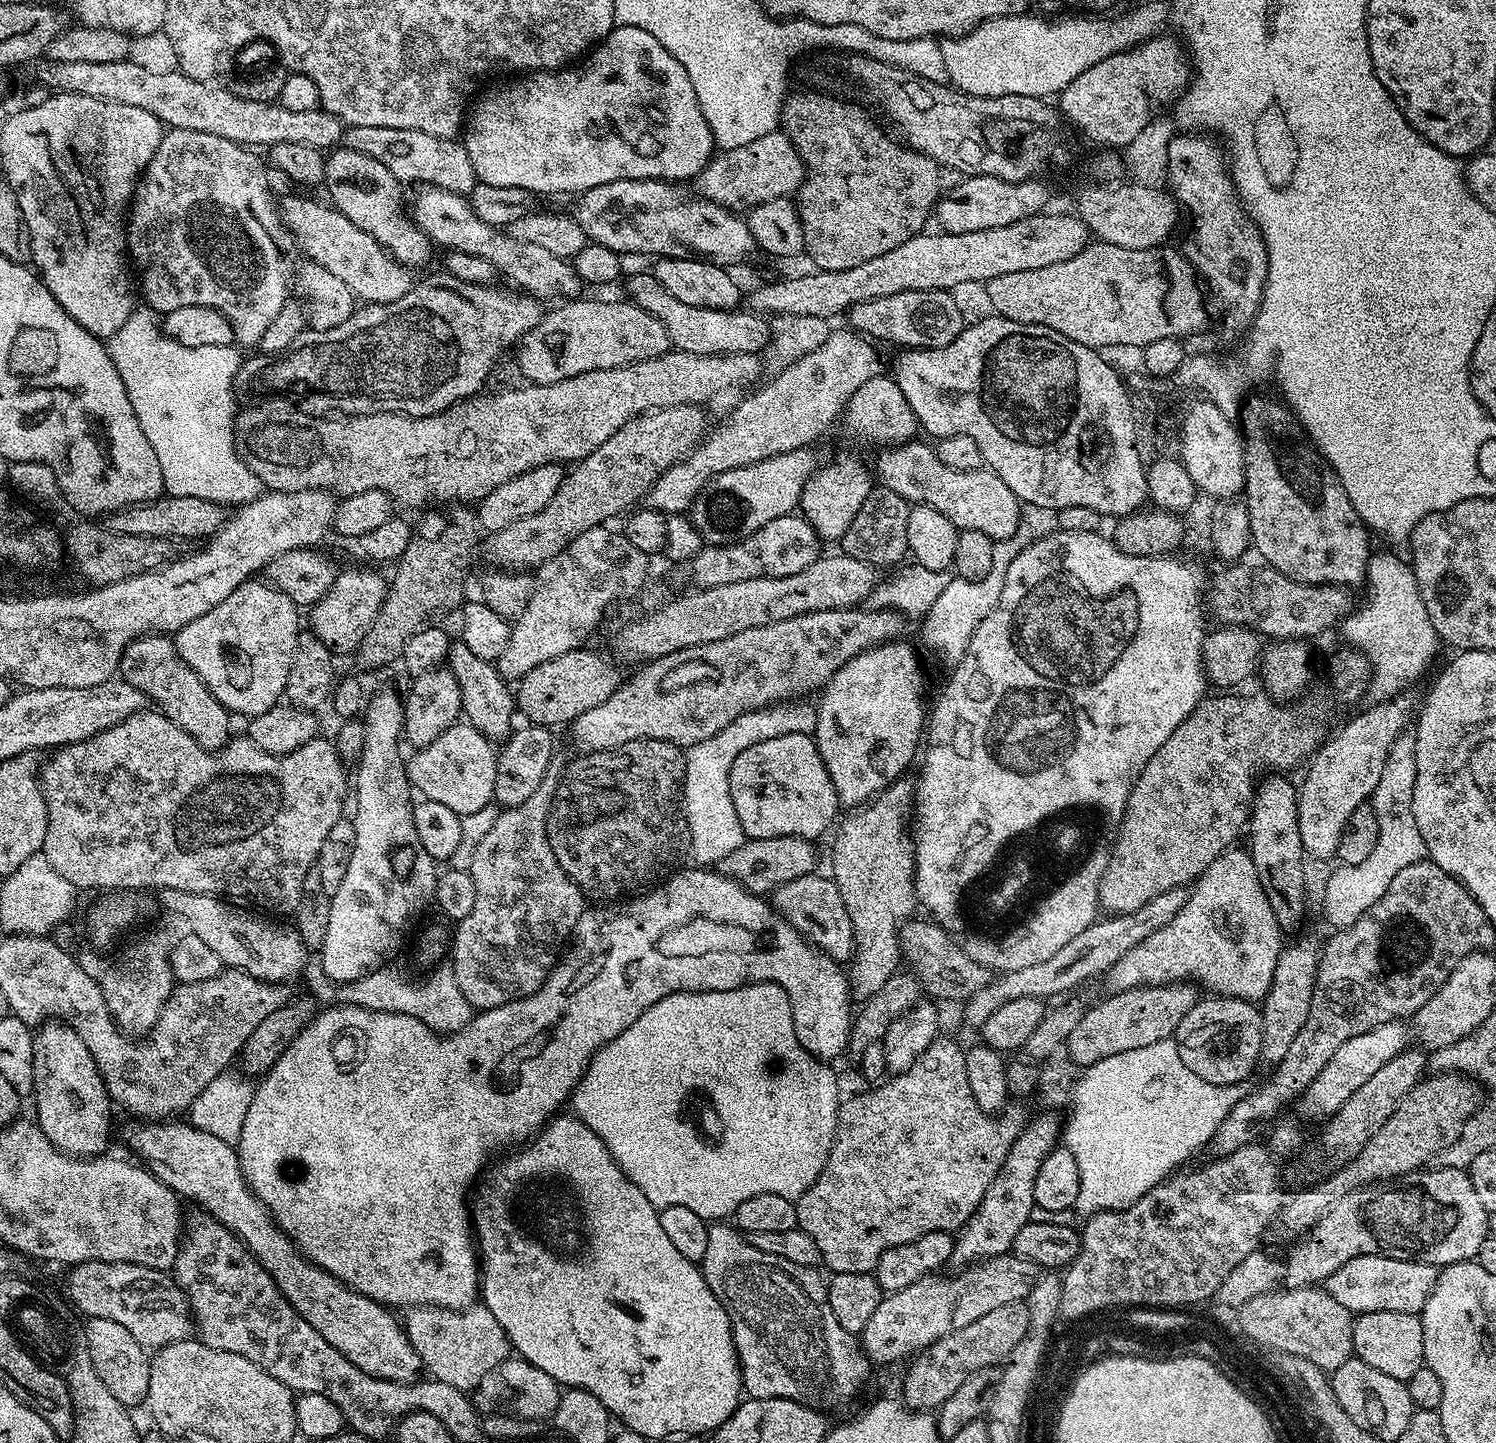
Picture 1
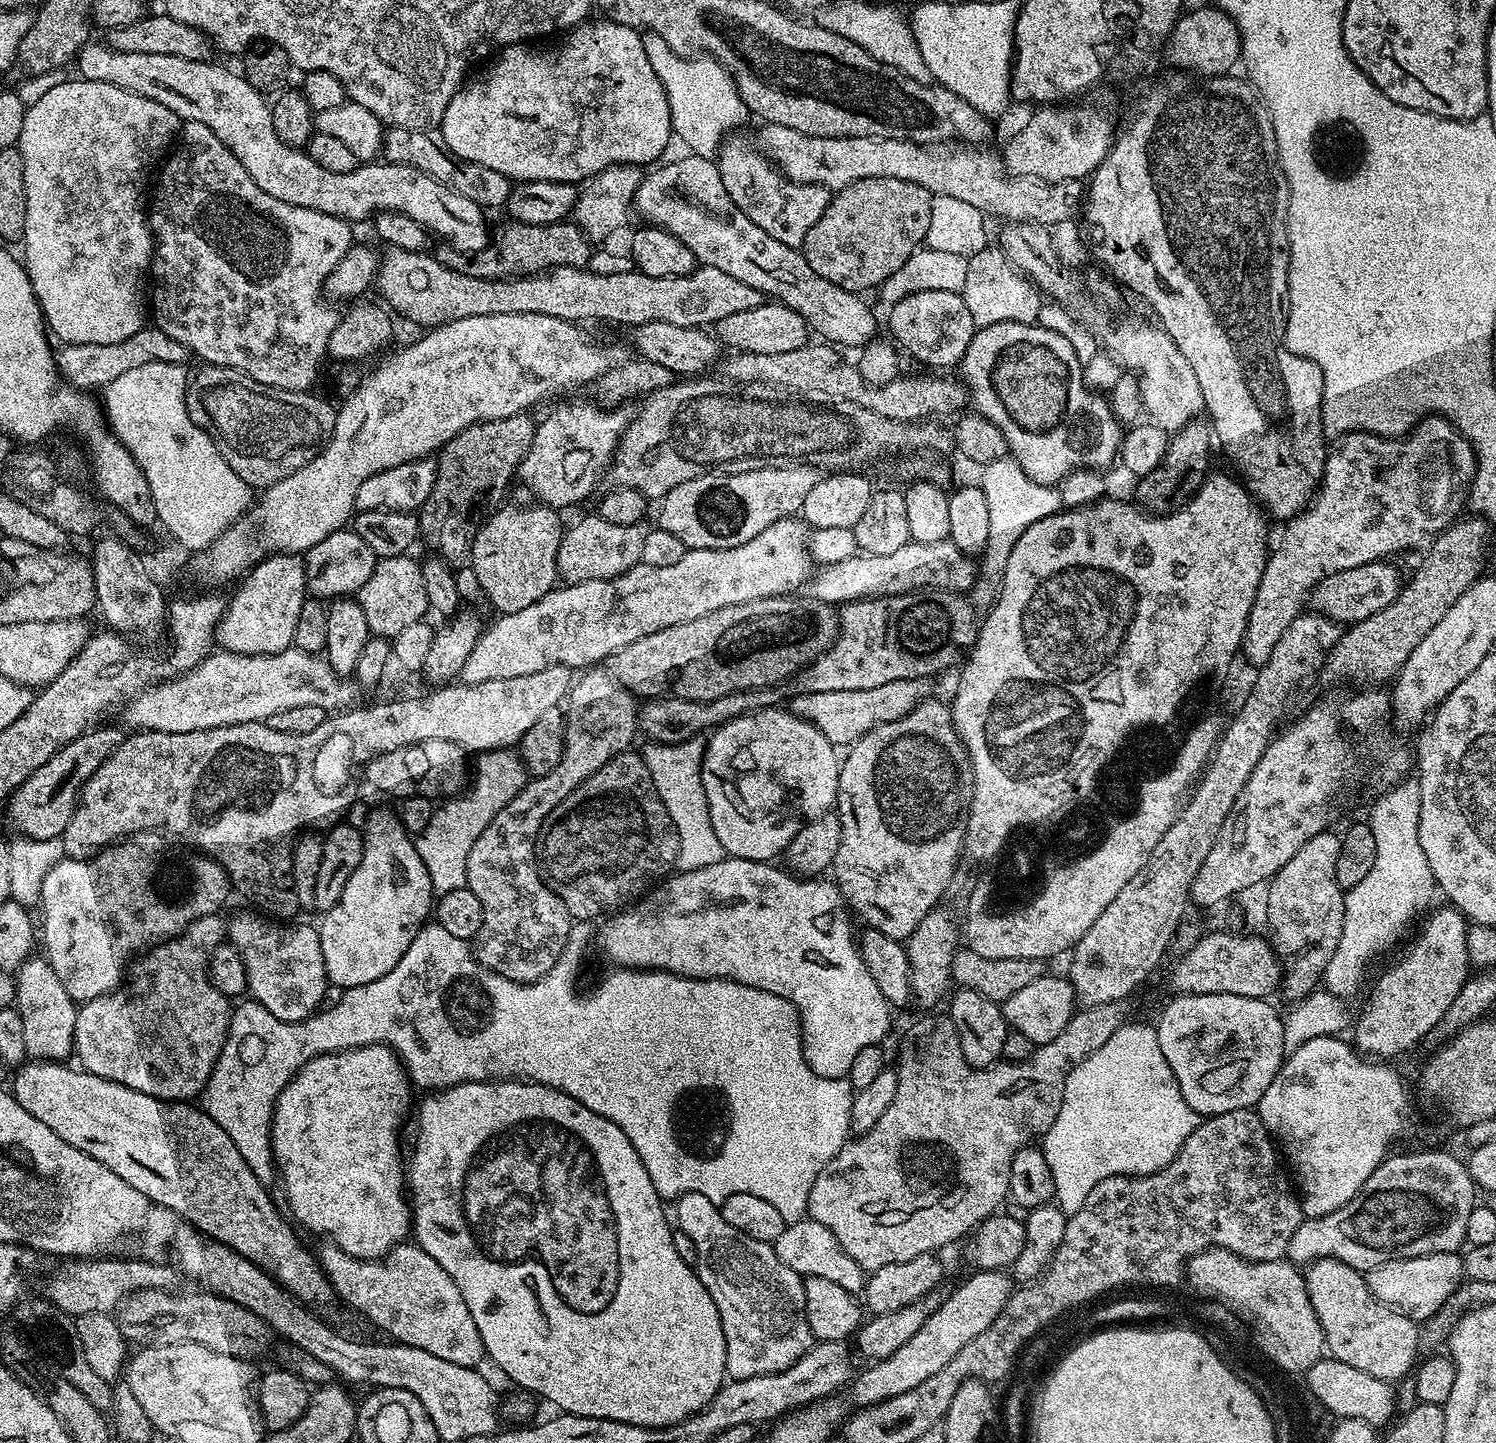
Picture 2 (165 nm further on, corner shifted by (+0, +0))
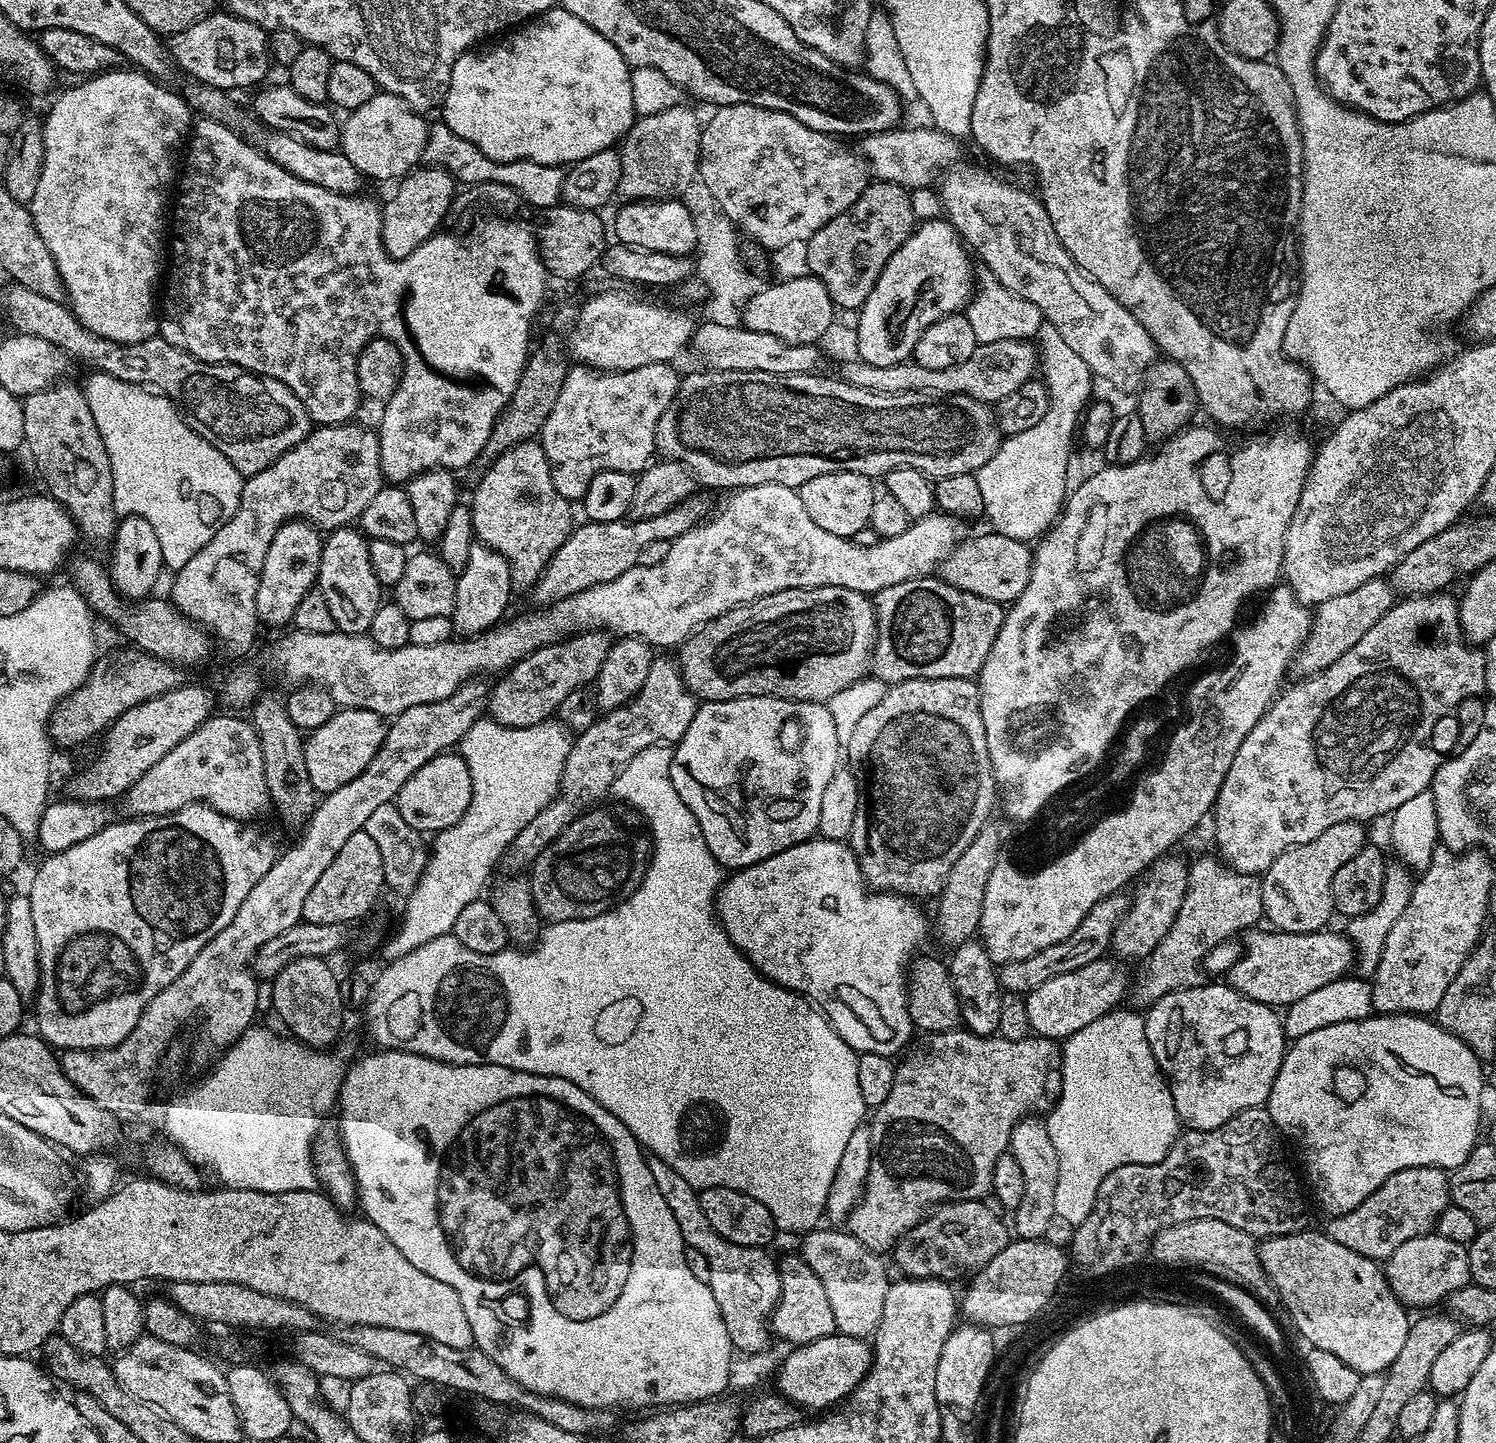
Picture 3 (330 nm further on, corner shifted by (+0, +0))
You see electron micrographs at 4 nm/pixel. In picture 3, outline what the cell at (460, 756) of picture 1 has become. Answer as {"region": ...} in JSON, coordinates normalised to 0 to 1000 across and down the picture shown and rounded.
{"region":[[[227,491],[221,500],[213,503],[213,506],[205,508],[203,513],[205,523],[205,534],[207,536],[207,542],[210,542],[212,550],[219,550],[226,547],[226,545],[231,545],[253,523],[257,514],[257,497],[250,495],[250,492],[241,491]]]}

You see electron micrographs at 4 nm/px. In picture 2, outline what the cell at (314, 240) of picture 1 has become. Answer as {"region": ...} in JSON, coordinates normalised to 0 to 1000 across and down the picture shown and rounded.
{"region":[[[259,172],[255,177],[250,200],[251,202],[254,202],[255,207],[257,208],[256,210],[263,217],[268,216],[271,221],[276,222],[278,225],[286,225],[283,226],[298,225],[300,222],[312,219],[343,216],[344,218],[368,218],[370,220],[383,223],[404,222],[406,225],[420,225],[419,226],[432,223],[449,223],[450,226],[469,227],[478,226],[483,220],[488,218],[494,218],[495,215],[504,215],[504,212],[511,210],[512,208],[511,203],[504,201],[504,198],[499,198],[499,195],[493,195],[493,193],[490,193],[489,191],[485,190],[479,186],[470,184],[466,184],[461,190],[451,193],[434,193],[434,190],[429,190],[424,187],[418,190],[397,190],[392,186],[374,184],[367,186],[366,188],[358,188],[356,191],[346,191],[344,194],[320,194],[296,183],[295,180],[291,179],[291,177],[285,174],[277,175],[268,172]]]}

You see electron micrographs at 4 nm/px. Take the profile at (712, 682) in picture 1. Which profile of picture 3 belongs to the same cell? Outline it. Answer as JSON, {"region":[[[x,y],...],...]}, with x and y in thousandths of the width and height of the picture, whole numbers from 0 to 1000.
{"region":[[[625,398],[592,406],[585,411],[584,418],[586,447],[582,463],[594,475],[614,470],[654,469],[672,423],[672,419],[640,409]]]}

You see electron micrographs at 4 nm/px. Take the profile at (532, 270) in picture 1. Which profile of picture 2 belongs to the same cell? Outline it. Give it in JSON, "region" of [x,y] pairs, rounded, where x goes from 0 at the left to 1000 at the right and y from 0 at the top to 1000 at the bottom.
{"region":[[[59,29],[51,40],[49,47],[53,49],[51,51],[55,55],[74,57],[85,64],[97,67],[103,71],[108,71],[108,73],[111,73],[111,76],[116,76],[121,84],[135,85],[135,87],[140,87],[140,90],[143,90],[143,93],[154,104],[156,109],[159,109],[159,112],[164,115],[164,121],[167,121],[167,123],[170,123],[170,126],[175,129],[175,132],[178,132],[180,137],[186,137],[186,140],[194,140],[194,143],[205,143],[205,146],[215,146],[215,148],[223,148],[233,154],[243,152],[245,150],[246,152],[251,150],[252,147],[268,147],[277,151],[277,154],[285,158],[287,161],[291,163],[292,161],[296,168],[307,175],[321,175],[326,170],[328,155],[326,158],[324,153],[324,145],[314,140],[314,137],[309,137],[309,134],[287,123],[287,121],[282,121],[282,118],[271,114],[243,112],[233,119],[218,118],[218,115],[213,115],[213,112],[210,112],[205,105],[195,103],[186,96],[181,85],[180,70],[175,64],[170,62],[170,60],[167,60],[167,57],[164,57],[160,49],[154,50],[144,44],[142,42],[119,40],[116,37],[84,37],[76,35],[72,29]]]}

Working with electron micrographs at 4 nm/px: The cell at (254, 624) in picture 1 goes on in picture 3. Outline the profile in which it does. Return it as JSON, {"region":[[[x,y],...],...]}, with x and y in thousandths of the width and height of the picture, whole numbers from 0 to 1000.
{"region":[[[194,360],[189,363],[178,381],[178,389],[175,389],[175,401],[172,406],[171,425],[174,433],[189,436],[195,432],[197,423],[205,410],[209,410],[211,398],[214,394],[215,378],[215,369],[205,360]]]}

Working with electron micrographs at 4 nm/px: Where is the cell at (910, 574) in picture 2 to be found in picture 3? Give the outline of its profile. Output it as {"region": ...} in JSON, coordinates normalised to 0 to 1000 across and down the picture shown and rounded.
{"region":[[[660,367],[656,371],[650,374],[642,374],[637,380],[634,386],[629,389],[627,394],[628,401],[631,402],[635,406],[640,409],[646,409],[648,412],[654,412],[654,414],[662,414],[664,417],[674,420],[677,416],[680,415],[683,409],[686,409],[686,403],[689,403],[689,395],[690,394],[689,379],[686,380],[685,375],[680,371],[671,371],[665,367]]]}

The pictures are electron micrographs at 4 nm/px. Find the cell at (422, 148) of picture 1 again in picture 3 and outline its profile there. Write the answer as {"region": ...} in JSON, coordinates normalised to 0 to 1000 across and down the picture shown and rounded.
{"region":[[[291,85],[287,88],[283,111],[287,114],[297,116],[308,128],[316,128],[338,128],[340,132],[344,132],[353,141],[356,141],[360,146],[371,144],[376,139],[376,126],[378,117],[373,114],[363,114],[356,111],[344,111],[344,112],[334,112],[326,109],[317,101],[317,98],[311,98],[311,96],[306,96],[301,87],[296,85]]]}

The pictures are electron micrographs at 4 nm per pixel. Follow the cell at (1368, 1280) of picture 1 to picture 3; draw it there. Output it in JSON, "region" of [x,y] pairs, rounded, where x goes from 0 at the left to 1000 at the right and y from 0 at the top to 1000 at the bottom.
{"region":[[[959,855],[946,857],[943,858],[943,861],[937,861],[937,863],[934,863],[934,866],[928,870],[924,881],[928,885],[930,896],[936,904],[944,908],[952,908],[962,904],[960,904],[962,901],[963,903],[967,902],[972,894],[980,891],[984,886],[981,864]]]}

